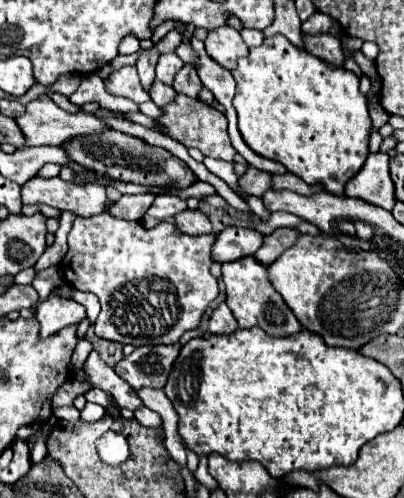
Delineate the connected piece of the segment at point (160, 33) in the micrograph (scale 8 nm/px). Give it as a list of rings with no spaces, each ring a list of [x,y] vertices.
[[[163,22],[159,28],[157,28],[157,34],[153,34],[153,42],[159,42],[159,40],[163,39],[169,30],[173,30],[173,28],[179,28],[181,30],[181,34],[185,34],[185,24],[183,22]]]

